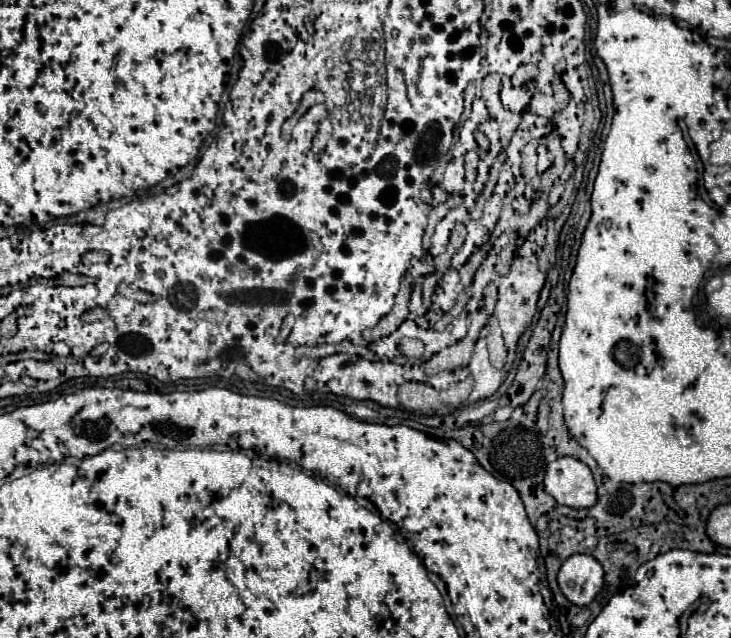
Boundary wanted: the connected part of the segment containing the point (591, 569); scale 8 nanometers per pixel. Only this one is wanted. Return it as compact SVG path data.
M573 554L559 568L557 582L571 604L587 606L603 586L603 568L589 554Z

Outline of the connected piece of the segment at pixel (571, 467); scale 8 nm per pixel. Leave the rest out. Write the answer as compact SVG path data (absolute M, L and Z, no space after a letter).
M563 456L547 466L545 492L561 506L591 508L597 502L597 488L591 470L577 458Z

